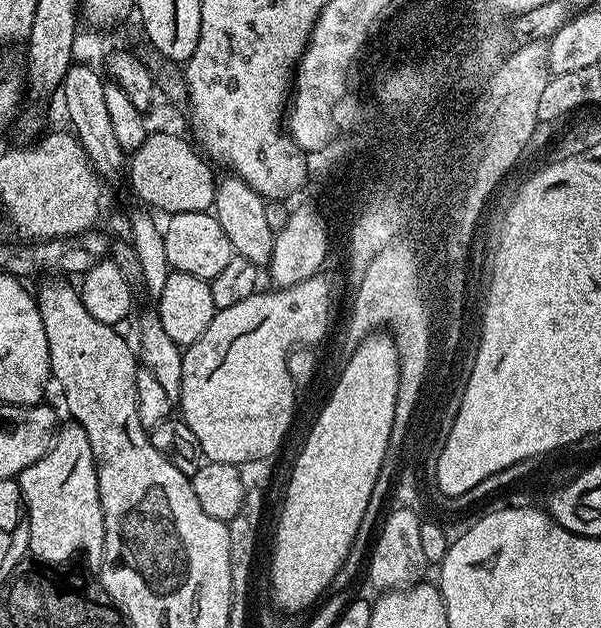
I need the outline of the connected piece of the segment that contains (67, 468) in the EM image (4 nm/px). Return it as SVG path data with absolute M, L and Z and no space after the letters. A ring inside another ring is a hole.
M74 421L68 424L68 427L58 428L49 453L45 453L41 461L29 465L29 469L25 469L17 477L19 492L23 495L25 522L29 529L29 551L32 556L35 554L40 559L38 560L40 564L63 563L70 555L83 551L88 565L91 569L95 569L103 562L103 542L105 541L105 525L103 524L95 458L85 429Z

